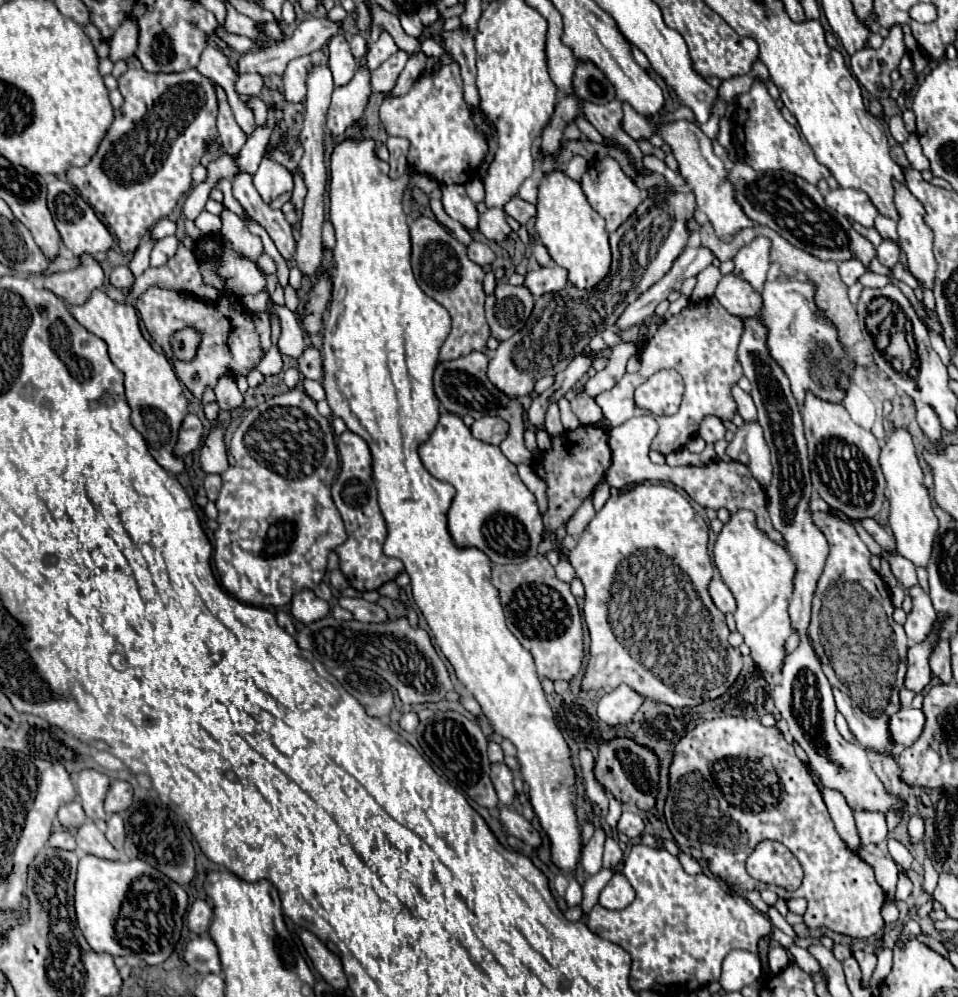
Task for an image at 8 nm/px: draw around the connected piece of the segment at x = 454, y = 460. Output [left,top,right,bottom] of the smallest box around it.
[420,411,542,565]

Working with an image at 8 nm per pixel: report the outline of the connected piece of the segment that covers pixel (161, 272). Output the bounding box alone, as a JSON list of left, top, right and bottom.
[130,241,220,301]

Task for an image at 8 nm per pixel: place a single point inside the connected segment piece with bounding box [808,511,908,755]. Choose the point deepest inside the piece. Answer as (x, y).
(863, 650)

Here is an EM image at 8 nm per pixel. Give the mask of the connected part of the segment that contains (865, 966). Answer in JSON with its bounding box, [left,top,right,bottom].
[858,951,876,979]

